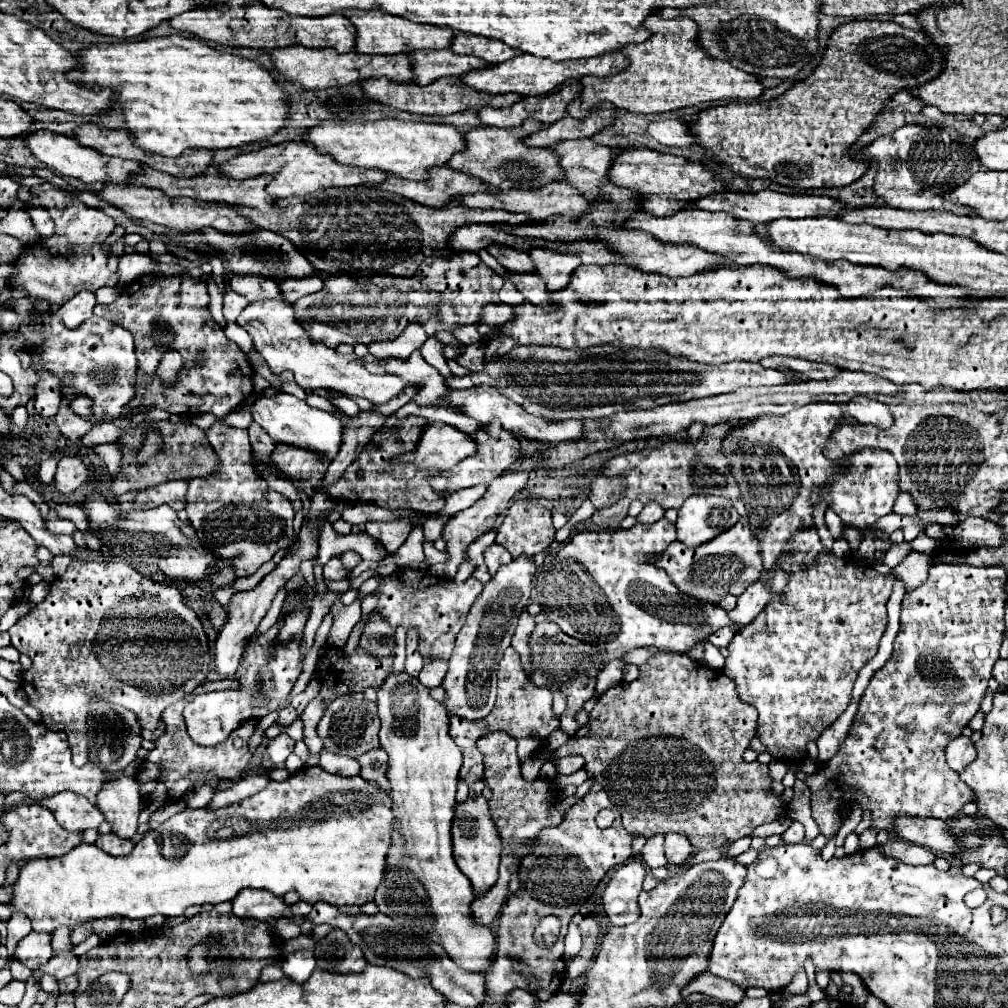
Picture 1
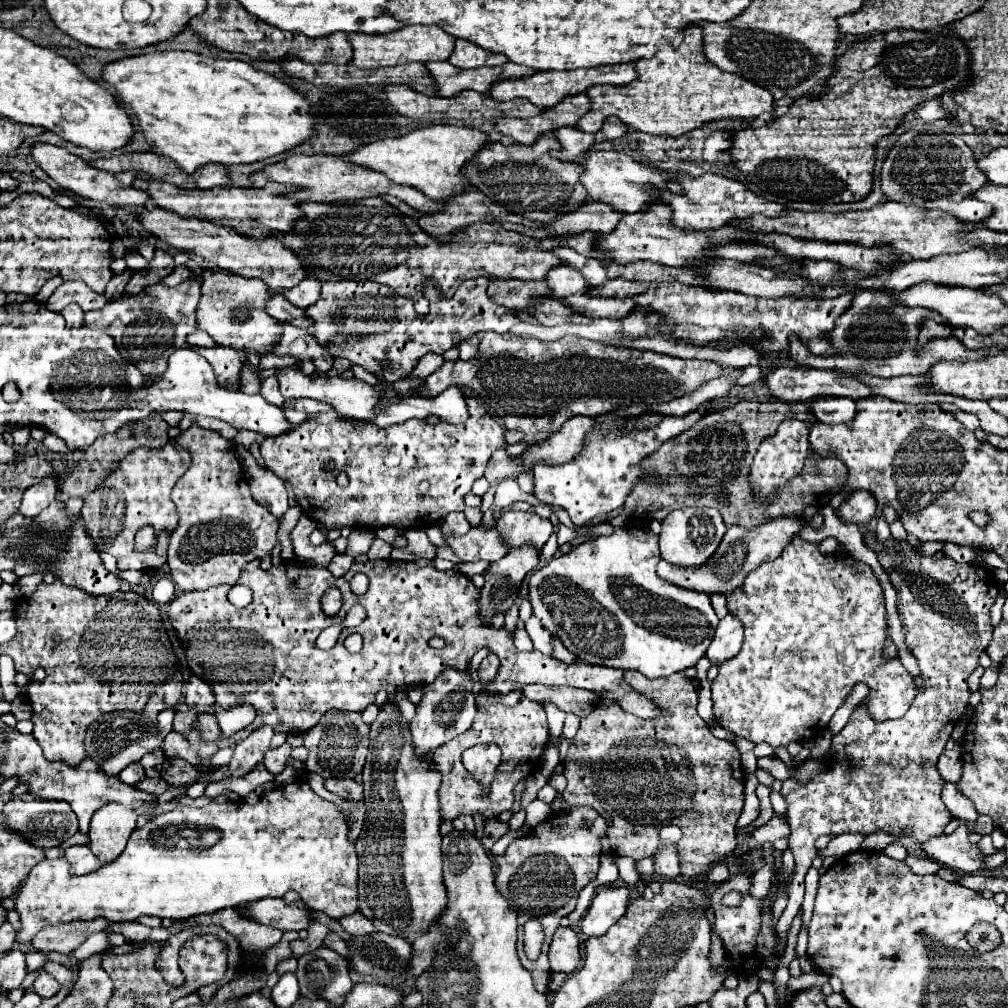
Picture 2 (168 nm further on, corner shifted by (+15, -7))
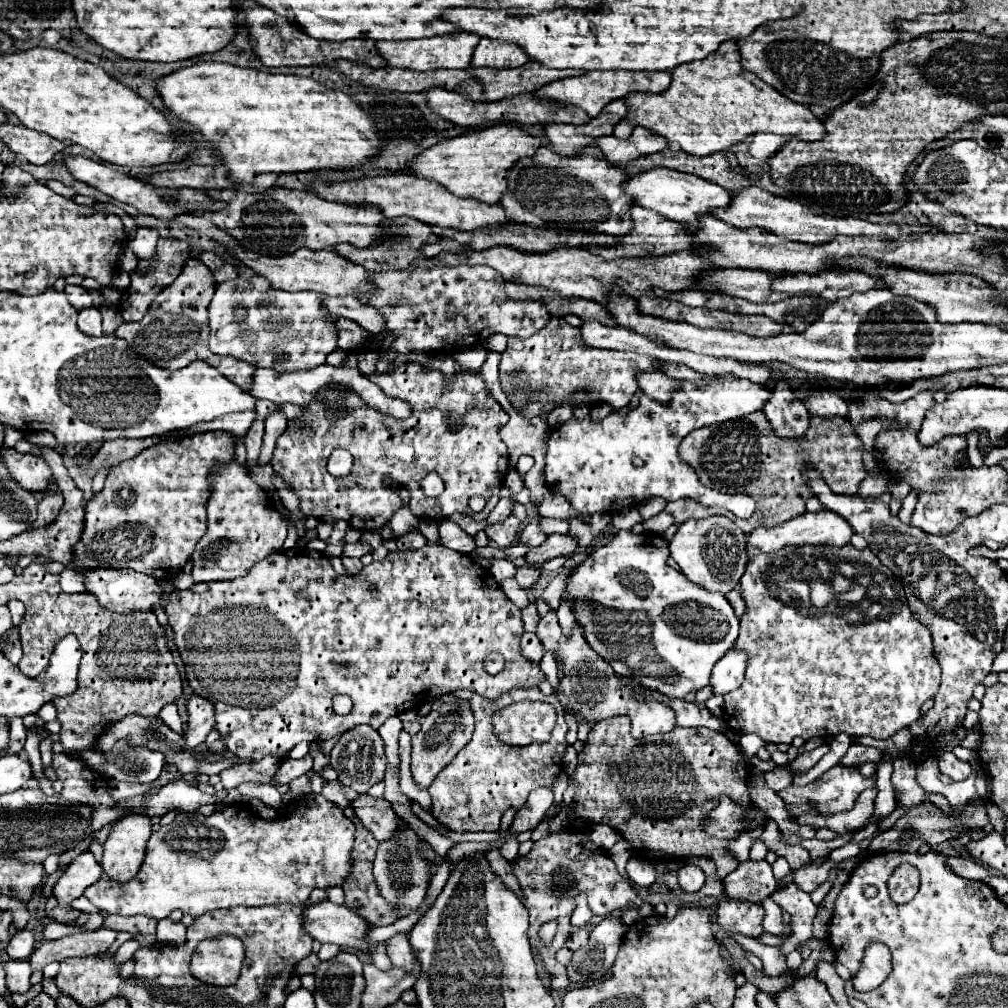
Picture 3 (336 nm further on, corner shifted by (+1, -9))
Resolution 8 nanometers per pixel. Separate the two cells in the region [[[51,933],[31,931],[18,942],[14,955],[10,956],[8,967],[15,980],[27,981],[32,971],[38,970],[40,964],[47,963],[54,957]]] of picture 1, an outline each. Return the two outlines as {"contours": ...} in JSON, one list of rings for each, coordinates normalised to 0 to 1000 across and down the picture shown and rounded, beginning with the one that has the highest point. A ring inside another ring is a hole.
{"contours":[[[[29,925],[18,935],[14,947],[10,950],[21,952],[32,963],[38,962],[40,956],[47,955],[55,947],[51,928],[51,926]]],[[[9,950],[8,959],[10,959],[13,970],[18,973],[25,974],[32,967],[32,962],[19,951]]]]}

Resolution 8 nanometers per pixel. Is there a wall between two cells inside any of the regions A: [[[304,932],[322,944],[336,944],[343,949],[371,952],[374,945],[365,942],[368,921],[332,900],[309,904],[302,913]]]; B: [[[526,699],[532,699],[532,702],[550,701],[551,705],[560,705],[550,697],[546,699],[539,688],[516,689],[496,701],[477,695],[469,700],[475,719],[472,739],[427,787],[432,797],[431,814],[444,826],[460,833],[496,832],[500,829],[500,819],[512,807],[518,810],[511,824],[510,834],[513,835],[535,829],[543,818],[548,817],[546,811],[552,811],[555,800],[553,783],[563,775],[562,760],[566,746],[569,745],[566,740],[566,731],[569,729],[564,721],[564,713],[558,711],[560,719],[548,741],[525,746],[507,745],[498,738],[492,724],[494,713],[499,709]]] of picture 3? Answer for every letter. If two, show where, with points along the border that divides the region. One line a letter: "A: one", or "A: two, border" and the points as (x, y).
A: one
B: two, border (552, 788), (544, 785), (534, 788), (528, 794), (527, 799), (519, 810)

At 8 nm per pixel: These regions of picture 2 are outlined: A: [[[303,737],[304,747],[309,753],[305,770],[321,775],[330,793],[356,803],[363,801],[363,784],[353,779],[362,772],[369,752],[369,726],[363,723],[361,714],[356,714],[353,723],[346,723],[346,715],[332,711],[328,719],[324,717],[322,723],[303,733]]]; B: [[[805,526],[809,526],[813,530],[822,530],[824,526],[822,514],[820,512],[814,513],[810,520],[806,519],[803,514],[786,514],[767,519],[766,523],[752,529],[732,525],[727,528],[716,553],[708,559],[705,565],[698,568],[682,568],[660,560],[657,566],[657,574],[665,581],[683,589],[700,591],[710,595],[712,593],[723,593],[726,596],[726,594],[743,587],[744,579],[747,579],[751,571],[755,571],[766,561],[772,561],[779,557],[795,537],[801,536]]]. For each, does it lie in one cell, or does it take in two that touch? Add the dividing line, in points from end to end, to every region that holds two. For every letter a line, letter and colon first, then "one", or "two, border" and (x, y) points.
A: two, border (352, 779), (331, 777), (324, 781)
B: one

